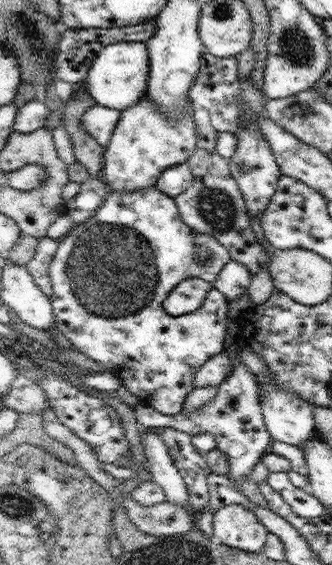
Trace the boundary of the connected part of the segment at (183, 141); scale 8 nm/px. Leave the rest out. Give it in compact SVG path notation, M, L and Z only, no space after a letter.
M145 94L136 104L121 111L120 120L110 142L104 148L103 180L116 193L132 193L156 187L163 170L175 164L186 163L197 145L196 125L192 110L195 105L187 104L185 110L175 116L167 116L164 107L153 104Z

